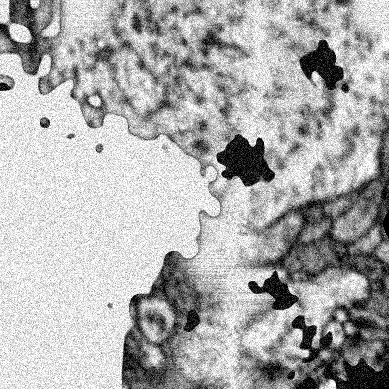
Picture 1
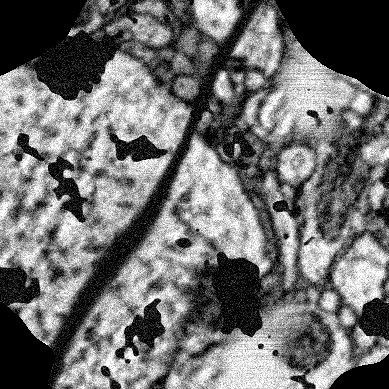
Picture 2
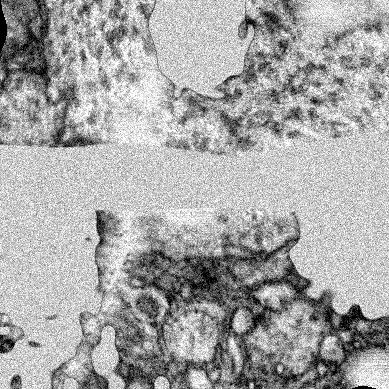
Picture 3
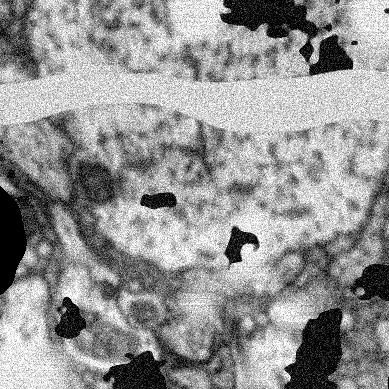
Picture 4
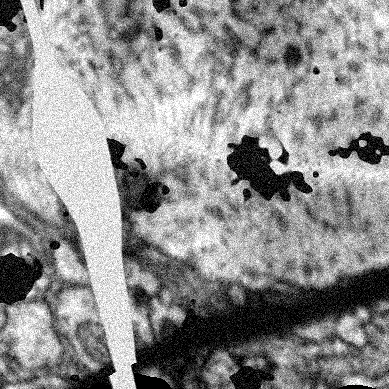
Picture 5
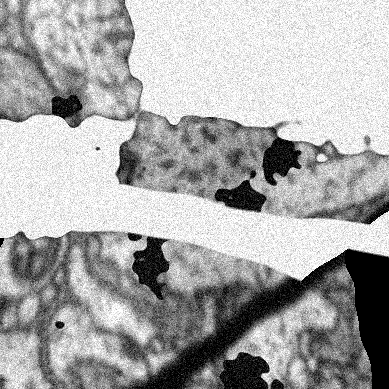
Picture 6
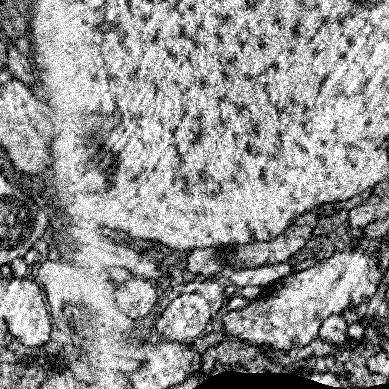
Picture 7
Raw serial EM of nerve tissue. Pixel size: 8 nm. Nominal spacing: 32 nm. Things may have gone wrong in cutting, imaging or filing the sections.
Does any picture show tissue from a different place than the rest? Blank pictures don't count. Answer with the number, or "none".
none

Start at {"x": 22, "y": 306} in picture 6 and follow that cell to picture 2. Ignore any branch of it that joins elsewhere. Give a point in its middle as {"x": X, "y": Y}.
{"x": 329, "y": 299}

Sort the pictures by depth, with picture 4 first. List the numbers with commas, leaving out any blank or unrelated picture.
4, 5, 3, 6, 1, 2, 7

